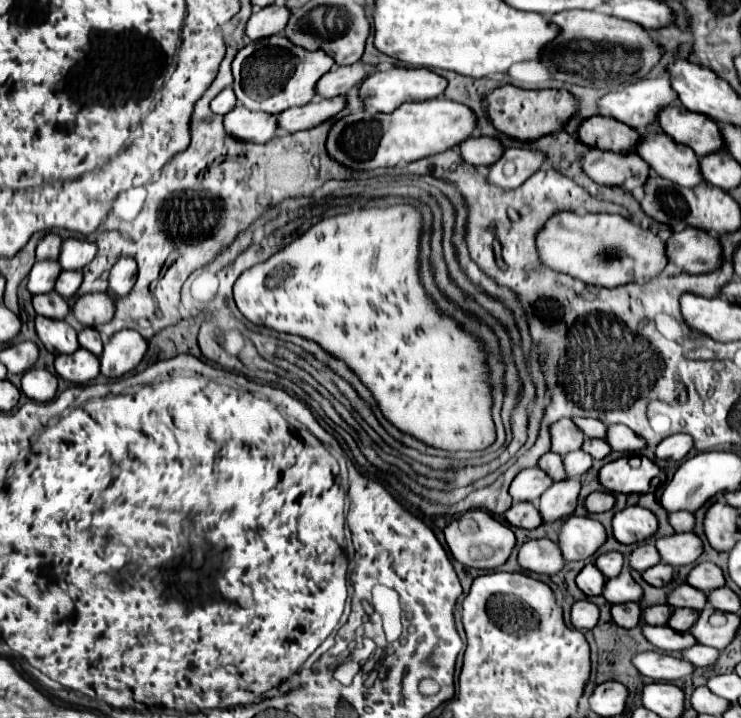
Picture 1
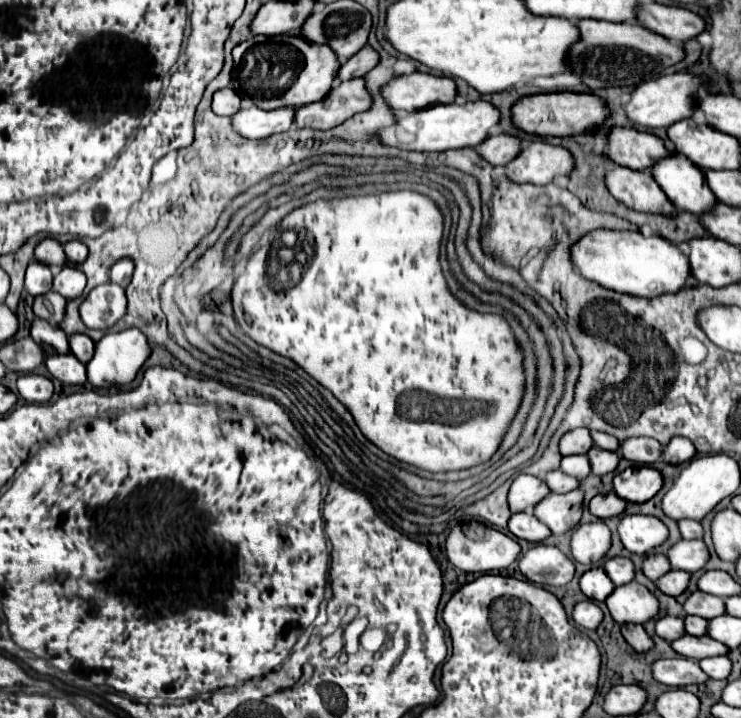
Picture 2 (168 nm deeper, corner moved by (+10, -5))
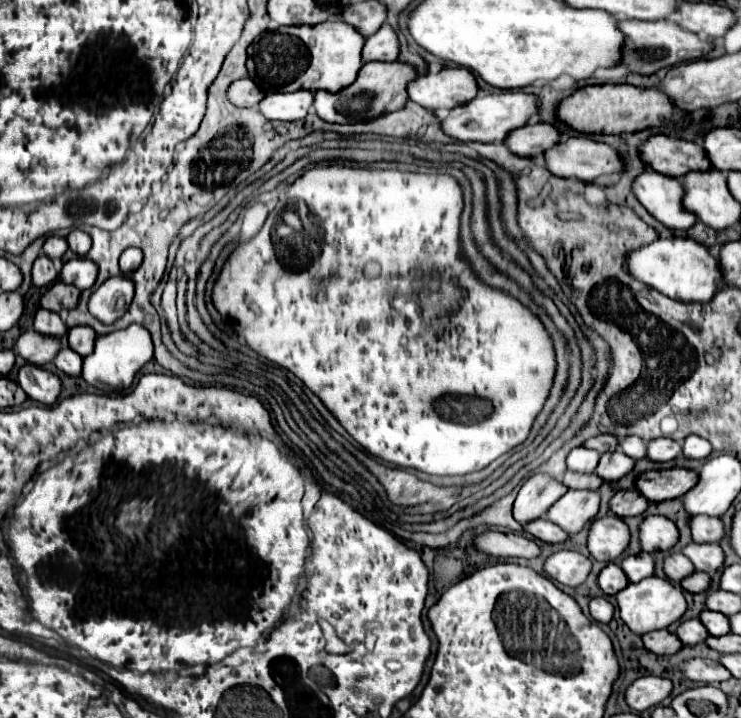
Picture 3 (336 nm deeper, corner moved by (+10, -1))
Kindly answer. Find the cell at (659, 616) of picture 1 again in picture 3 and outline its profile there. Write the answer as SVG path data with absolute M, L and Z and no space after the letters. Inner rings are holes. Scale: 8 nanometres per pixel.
M687 619L687 621L681 621L677 625L677 637L681 639L683 645L695 645L695 643L701 643L709 633L707 629L701 625L699 619Z

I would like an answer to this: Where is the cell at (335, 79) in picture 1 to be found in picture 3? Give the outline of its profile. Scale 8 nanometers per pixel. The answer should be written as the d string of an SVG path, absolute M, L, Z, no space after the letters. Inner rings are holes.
M383 25L375 35L367 37L363 45L363 63L369 61L385 61L391 63L399 55L397 35L389 25Z

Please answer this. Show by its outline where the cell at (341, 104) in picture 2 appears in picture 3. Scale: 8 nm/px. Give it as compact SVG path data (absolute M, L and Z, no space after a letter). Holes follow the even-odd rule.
M371 61L371 63L365 63L359 69L359 75L357 75L355 83L341 89L339 93L317 91L313 107L315 107L315 113L327 123L369 121L369 119L375 119L375 117L379 117L383 113L401 109L401 105L405 105L405 101L407 101L405 87L413 77L417 77L417 73L415 73L415 69L411 65L405 65L405 63L399 63L399 61L393 61L393 63Z

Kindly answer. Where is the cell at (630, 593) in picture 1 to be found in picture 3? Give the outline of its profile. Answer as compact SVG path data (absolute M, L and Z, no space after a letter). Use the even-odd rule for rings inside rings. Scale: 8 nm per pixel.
M647 577L639 583L627 585L623 591L617 593L617 605L621 619L637 635L643 635L653 629L665 629L671 623L679 621L681 615L687 611L687 603L681 587L675 587L667 579L659 579L659 577Z

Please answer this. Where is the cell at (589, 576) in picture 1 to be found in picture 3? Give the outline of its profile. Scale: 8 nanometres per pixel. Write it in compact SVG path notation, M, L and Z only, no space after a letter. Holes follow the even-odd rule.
M609 563L597 577L597 585L601 587L601 591L605 595L617 595L621 589L625 589L629 583L627 583L627 577L625 573L621 571L621 567L617 563Z

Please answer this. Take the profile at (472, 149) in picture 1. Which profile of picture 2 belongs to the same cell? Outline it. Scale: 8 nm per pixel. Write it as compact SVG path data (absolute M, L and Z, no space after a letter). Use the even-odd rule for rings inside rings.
M493 135L485 143L477 145L477 151L479 155L483 155L483 159L487 159L493 165L507 165L521 153L521 147L523 147L521 137Z

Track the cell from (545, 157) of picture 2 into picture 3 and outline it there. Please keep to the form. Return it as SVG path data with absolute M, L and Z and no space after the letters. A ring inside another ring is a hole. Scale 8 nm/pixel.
M571 137L559 141L543 155L545 169L557 177L577 177L585 183L601 181L601 177L617 177L621 159L615 149L589 137Z

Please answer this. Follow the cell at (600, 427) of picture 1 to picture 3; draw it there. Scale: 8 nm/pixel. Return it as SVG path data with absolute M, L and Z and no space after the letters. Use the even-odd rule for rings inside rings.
M623 437L623 439L619 439L619 443L621 443L619 449L621 449L625 455L633 457L633 459L641 459L641 457L647 455L647 453L645 453L645 443L643 443L639 437Z

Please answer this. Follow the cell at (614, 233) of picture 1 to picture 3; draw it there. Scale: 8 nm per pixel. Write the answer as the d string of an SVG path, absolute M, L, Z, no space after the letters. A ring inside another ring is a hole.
M659 237L649 245L625 253L625 271L629 271L633 279L679 301L707 303L721 287L717 285L717 281L721 281L717 259L709 255L705 245L685 237Z

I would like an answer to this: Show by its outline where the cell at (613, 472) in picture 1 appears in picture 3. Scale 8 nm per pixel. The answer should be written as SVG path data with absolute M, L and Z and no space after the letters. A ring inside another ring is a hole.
M661 469L645 471L637 475L635 489L649 501L665 501L685 495L697 481L697 473L691 469Z

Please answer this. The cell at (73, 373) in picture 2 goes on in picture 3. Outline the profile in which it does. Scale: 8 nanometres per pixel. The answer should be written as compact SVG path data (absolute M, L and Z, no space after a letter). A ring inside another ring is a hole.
M63 347L63 349L59 349L59 353L57 353L57 357L55 357L55 365L57 365L57 369L63 371L63 373L73 375L73 377L79 377L79 375L81 375L83 357L77 355L73 349Z

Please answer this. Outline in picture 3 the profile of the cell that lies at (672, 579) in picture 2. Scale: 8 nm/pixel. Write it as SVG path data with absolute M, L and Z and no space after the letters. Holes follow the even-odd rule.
M695 571L693 575L689 575L689 577L685 577L681 581L681 587L685 591L689 591L689 593L701 593L701 591L707 591L709 589L709 583L711 583L711 579L709 579L707 573Z

